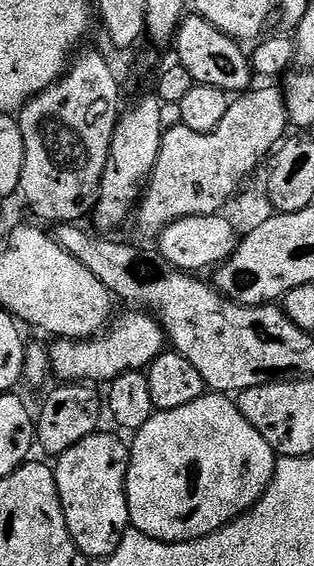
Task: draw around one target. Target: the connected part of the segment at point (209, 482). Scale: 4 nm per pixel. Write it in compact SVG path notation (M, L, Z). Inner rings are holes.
M205 392L204 396L194 399L194 403L186 403L186 407L174 407L174 411L156 411L142 428L135 430L133 441L130 441L128 455L128 482L126 483L126 495L128 496L128 510L130 511L131 528L142 531L142 535L150 535L150 539L168 541L171 545L183 541L193 541L199 537L210 535L218 531L223 525L229 525L234 519L238 519L246 510L253 509L263 497L266 487L272 482L272 476L276 470L278 460L275 451L250 427L246 415L236 406L231 396L223 393Z

